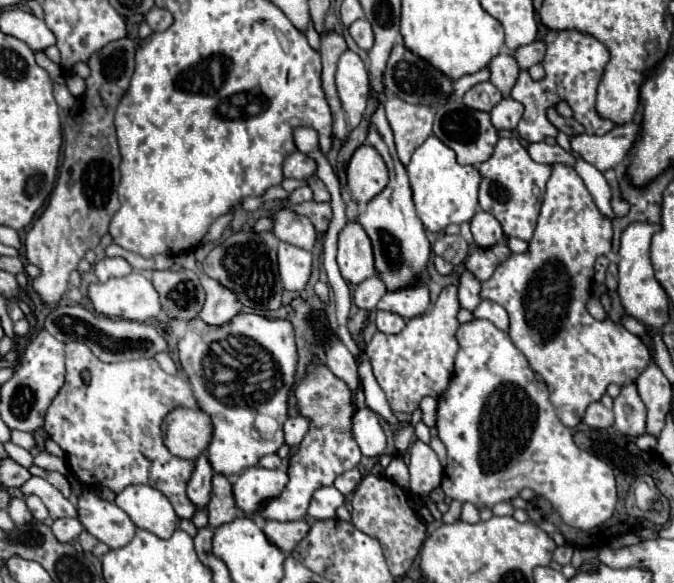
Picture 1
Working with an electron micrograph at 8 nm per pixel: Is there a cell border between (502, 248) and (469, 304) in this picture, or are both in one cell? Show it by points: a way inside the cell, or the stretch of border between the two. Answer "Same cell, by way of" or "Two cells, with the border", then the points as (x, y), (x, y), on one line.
Two cells, with the border (462, 270), (471, 272), (481, 283)

